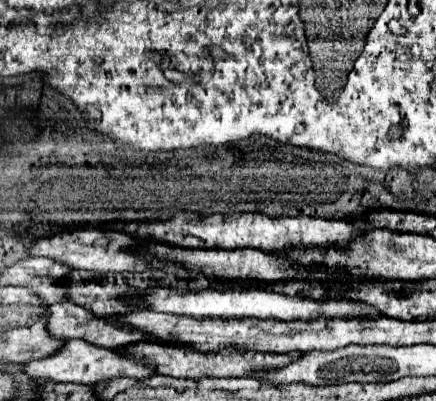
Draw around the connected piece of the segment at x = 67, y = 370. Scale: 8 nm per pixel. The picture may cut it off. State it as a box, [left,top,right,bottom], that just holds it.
[22,339,154,385]

